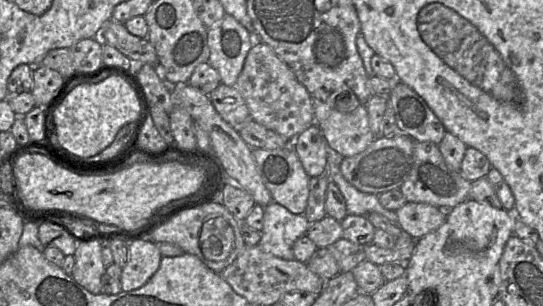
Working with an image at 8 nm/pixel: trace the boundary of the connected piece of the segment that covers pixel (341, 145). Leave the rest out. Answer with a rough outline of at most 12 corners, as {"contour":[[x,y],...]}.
{"contour":[[331,92],[312,94],[314,123],[343,157],[376,138],[365,104],[341,113]]}

